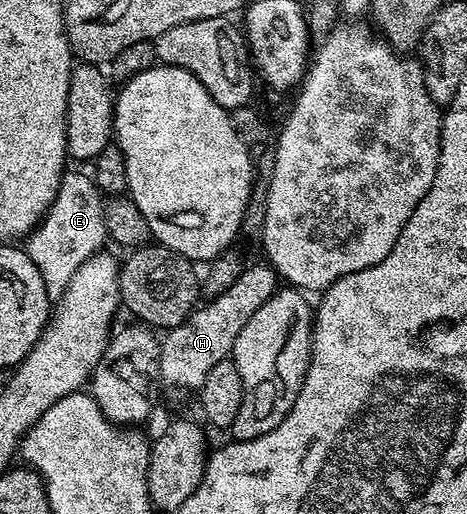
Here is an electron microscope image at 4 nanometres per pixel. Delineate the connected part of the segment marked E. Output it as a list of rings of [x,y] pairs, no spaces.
[[[66,170],[59,181],[59,193],[55,193],[55,201],[47,209],[41,222],[29,232],[23,249],[35,261],[35,269],[39,269],[39,277],[43,277],[43,285],[47,285],[50,300],[56,301],[65,292],[65,287],[75,277],[75,271],[83,261],[98,254],[107,243],[104,225],[103,196],[93,184],[92,174],[81,171]]]

